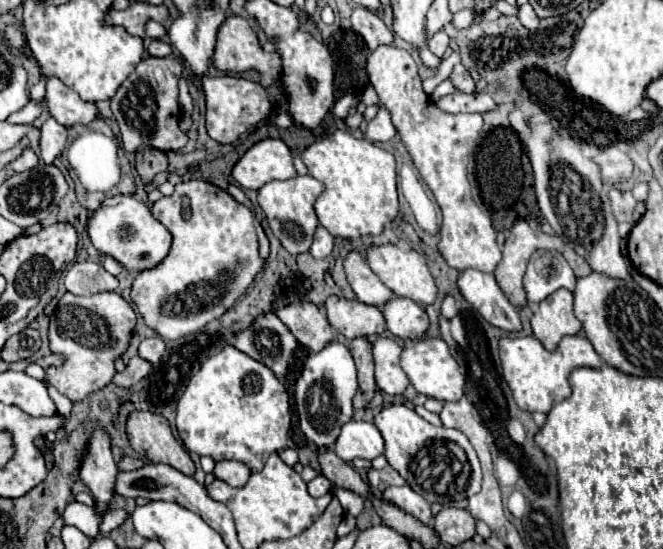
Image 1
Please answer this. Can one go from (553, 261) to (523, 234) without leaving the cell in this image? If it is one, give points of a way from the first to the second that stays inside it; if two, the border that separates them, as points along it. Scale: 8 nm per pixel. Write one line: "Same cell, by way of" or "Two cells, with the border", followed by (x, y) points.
Two cells, with the border (529, 307), (523, 281), (530, 258), (536, 250), (544, 249), (560, 252), (577, 278)

